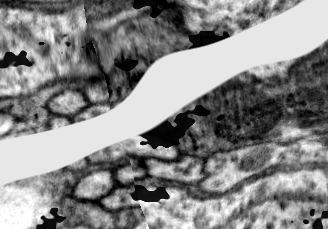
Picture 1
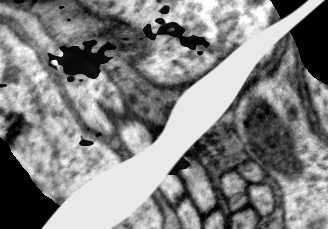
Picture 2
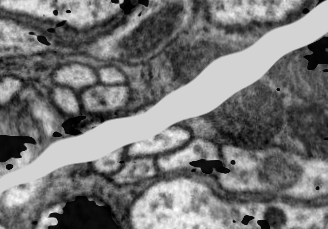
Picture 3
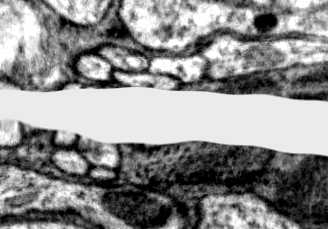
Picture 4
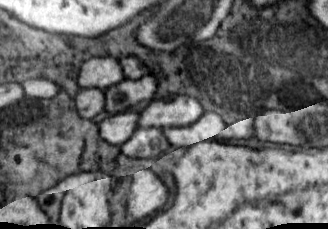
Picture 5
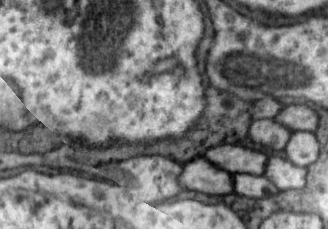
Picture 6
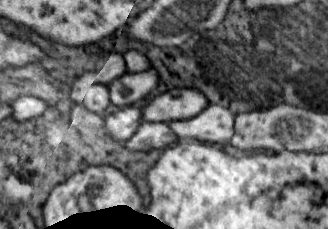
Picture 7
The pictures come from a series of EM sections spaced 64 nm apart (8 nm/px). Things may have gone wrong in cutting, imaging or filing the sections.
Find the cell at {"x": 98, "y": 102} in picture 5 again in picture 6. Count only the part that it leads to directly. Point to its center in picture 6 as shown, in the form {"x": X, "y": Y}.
{"x": 301, "y": 149}

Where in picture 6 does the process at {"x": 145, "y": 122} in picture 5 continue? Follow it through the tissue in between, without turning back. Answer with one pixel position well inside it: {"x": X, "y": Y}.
{"x": 230, "y": 158}

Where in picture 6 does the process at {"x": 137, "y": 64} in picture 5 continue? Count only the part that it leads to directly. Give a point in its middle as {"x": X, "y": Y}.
{"x": 264, "y": 109}

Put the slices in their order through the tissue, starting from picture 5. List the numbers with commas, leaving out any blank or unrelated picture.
5, 7, 3, 4, 1, 2, 6

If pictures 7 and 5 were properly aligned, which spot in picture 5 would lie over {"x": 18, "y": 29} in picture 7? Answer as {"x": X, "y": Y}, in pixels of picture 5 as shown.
{"x": 20, "y": 16}

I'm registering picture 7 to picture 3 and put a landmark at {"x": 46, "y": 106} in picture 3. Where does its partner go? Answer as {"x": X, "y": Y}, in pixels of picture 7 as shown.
{"x": 58, "y": 128}

